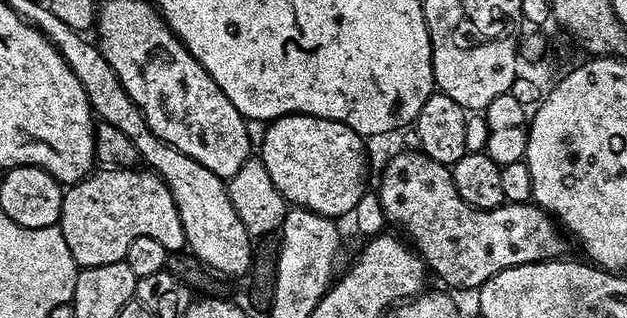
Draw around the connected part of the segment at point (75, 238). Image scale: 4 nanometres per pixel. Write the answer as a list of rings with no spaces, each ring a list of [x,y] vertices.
[[[140,166],[135,168],[101,167],[99,170],[89,172],[86,179],[71,185],[64,194],[58,227],[62,238],[66,238],[66,246],[70,246],[70,254],[74,254],[74,262],[80,268],[110,266],[110,262],[123,260],[134,238],[158,238],[158,242],[162,242],[162,246],[166,246],[170,254],[181,251],[186,244],[182,218],[178,214],[178,206],[174,202],[171,190],[155,172]]]

